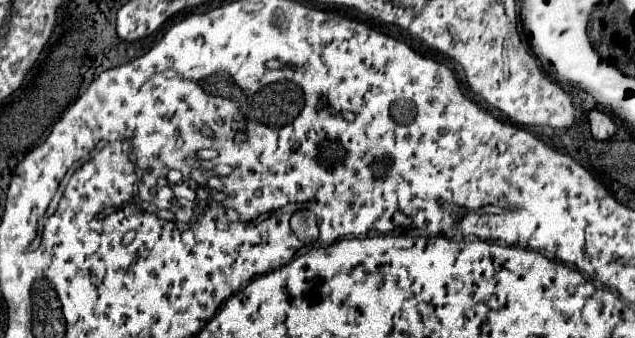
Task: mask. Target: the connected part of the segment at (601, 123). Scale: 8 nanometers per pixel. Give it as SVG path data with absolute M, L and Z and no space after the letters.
M592 111L592 113L588 115L588 121L590 121L591 134L596 140L609 140L614 137L616 131L618 131L616 123L614 123L608 115L604 115L604 113L600 113L600 111Z

